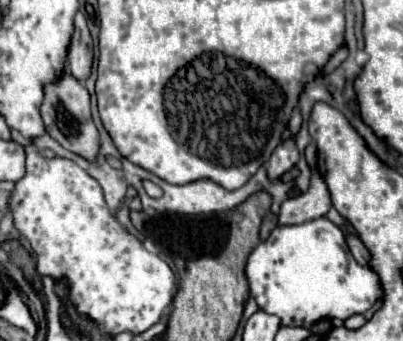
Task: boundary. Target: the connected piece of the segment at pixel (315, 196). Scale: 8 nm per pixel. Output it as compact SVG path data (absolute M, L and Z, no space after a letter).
M314 172L310 190L306 194L300 194L282 202L280 224L302 224L302 222L326 216L330 206L332 206L330 192L326 190L326 184L320 178L320 174Z

